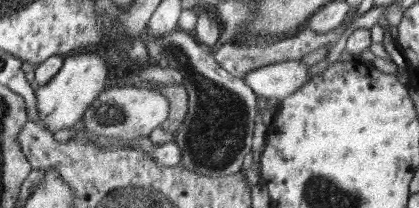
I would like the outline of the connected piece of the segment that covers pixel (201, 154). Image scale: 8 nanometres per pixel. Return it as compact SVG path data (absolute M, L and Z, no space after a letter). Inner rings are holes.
M148 24L140 32L146 39L145 45L152 62L164 58L173 70L180 71L182 85L189 91L189 114L181 129L175 133L174 143L180 148L180 165L188 170L206 176L226 176L242 170L246 154L252 150L252 138L257 118L257 95L240 78L232 76L219 67L212 54L198 44L193 33L179 27L164 34L162 38L152 38L148 34Z

